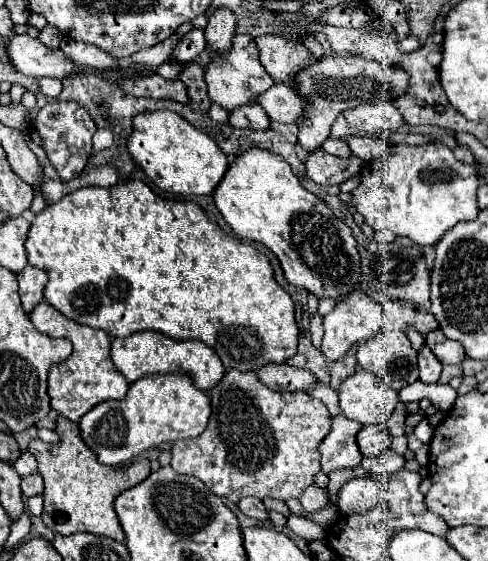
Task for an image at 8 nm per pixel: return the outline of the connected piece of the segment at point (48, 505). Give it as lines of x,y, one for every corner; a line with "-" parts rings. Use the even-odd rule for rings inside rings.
58,415
56,433
58,433
58,437
60,437
58,443
44,443
44,441
40,441
40,439
32,439
30,445
28,445
28,451
30,451
30,453
36,457
36,461
38,461
38,471
40,471
40,475
44,477
44,485
46,485
46,489
44,489
44,513
42,513
42,519
44,519
46,527
50,527
52,531
56,531
56,533
60,533
60,535
72,535
72,533
78,533
78,531
88,531
88,533
104,535
104,537
116,539
116,541
124,541
124,531
122,531
122,527
120,527
120,521
118,521
118,517
116,517
116,513
114,513
112,503
114,503
114,499
116,499
122,491
126,491
126,489
142,483
142,481
150,475
150,461
148,461
148,459
140,459
140,461
128,465
126,471
122,471
122,469
118,469
118,467
100,465
100,463
96,461
96,455
86,447
84,439
80,437
80,427
78,427
78,423
68,421
68,419
62,417
62,415

